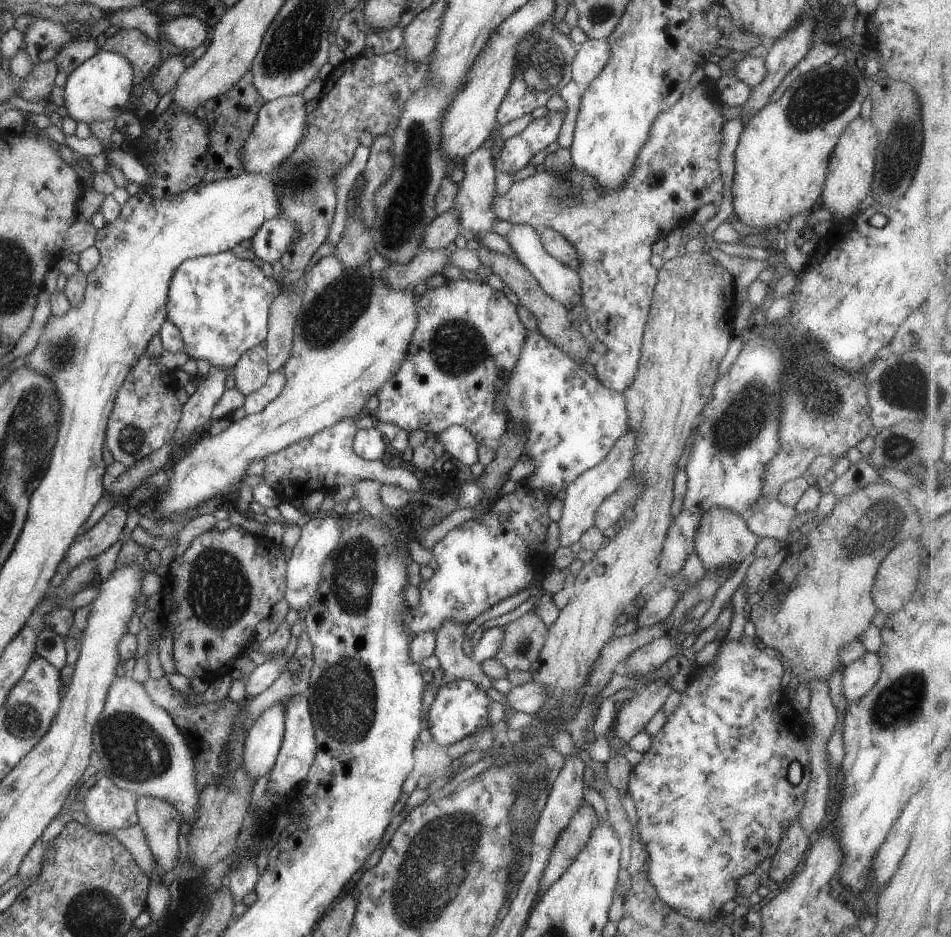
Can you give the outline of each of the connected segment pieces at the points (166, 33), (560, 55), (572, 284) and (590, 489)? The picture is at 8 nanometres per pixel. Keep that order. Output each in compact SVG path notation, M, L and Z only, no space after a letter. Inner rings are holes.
M180 15L179 17L167 19L161 24L161 36L169 40L172 44L176 45L182 50L188 52L194 50L194 48L202 47L206 38L208 38L208 25L206 21L196 18L195 16Z
M553 16L548 17L530 34L520 39L513 68L513 79L504 100L498 107L496 127L502 127L538 107L544 107L554 94L559 94L560 90L573 80L572 62L578 46L572 46L570 37L564 35L558 27L554 27L552 18Z
M514 225L506 238L517 259L536 277L536 280L538 280L548 296L555 298L565 307L572 307L573 303L579 302L583 292L581 289L581 276L576 272L576 269L563 265L546 252L534 227L530 225Z
M627 429L618 437L612 448L608 451L606 458L601 460L590 470L583 472L574 482L566 487L565 507L562 517L558 522L560 528L560 546L571 547L578 542L580 537L590 528L595 526L596 509L603 503L603 500L617 491L625 481L630 480L633 470L633 458L636 452L637 436L634 431Z

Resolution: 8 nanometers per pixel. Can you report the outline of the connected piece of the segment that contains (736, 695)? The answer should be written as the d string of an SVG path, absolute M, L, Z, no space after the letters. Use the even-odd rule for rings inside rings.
M743 636L740 640L723 640L714 662L695 667L690 675L688 688L682 692L682 700L672 714L667 716L662 728L651 737L651 746L643 754L639 764L630 772L628 792L632 796L637 814L637 830L640 840L646 846L647 861L644 872L654 885L664 903L692 920L714 920L722 913L722 906L737 896L736 880L756 871L765 858L773 858L786 828L796 820L806 803L805 797L810 785L809 736L806 732L804 717L790 706L785 691L780 687L785 668L782 656L772 648L766 647L759 639Z

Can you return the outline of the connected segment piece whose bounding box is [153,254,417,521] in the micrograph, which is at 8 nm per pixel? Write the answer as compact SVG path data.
M334 254L322 258L317 262L317 264L315 264L315 266L312 266L312 268L309 268L308 271L305 272L305 291L303 292L303 299L301 302L302 306L299 310L298 318L296 319L291 355L282 367L282 371L284 371L284 374L286 375L286 382L281 393L274 400L271 400L262 412L253 415L245 414L240 420L232 421L230 427L227 430L224 430L221 434L211 435L206 431L203 434L202 440L200 438L195 441L190 448L184 452L184 454L179 455L175 459L169 469L171 480L169 487L166 490L161 490L159 495L157 495L158 502L154 507L155 511L153 511L156 520L169 520L166 517L170 516L170 514L184 512L188 510L188 508L198 506L200 502L204 502L209 498L214 496L224 496L224 494L237 490L242 483L243 477L247 476L245 472L248 465L253 460L263 459L269 454L285 449L289 444L294 444L299 440L308 438L309 436L320 432L323 428L328 428L346 417L356 419L364 414L368 414L363 406L366 404L370 396L378 392L379 388L386 382L386 380L388 380L395 372L398 372L402 359L405 358L405 352L408 350L408 344L410 344L410 339L412 338L414 329L417 325L417 312L415 311L416 299L414 299L412 291L398 291L397 289L391 289L390 287L387 287L385 283L382 282L381 277L376 274L377 272L372 274L369 264L362 264L355 269L348 268Z

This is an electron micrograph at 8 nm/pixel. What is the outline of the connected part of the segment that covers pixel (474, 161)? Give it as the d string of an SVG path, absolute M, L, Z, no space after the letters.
M480 147L465 158L465 176L458 183L459 187L453 200L453 207L459 212L461 227L475 233L492 231L492 226L498 220L493 209L495 176L498 173L493 153L493 148L484 149Z

